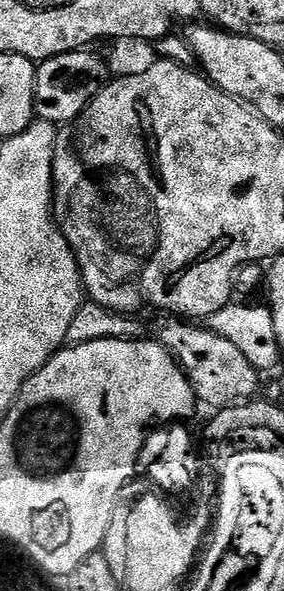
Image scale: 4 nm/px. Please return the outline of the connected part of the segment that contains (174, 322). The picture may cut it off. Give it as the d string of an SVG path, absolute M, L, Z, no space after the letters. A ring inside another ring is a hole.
M171 319L168 321L171 322L157 335L157 341L175 358L184 376L187 377L188 383L191 384L191 390L194 391L196 398L202 404L204 401L205 404L212 405L212 410L218 411L227 406L248 402L258 394L255 393L258 389L260 392L261 381L259 385L259 378L261 378L261 373L250 365L245 356L241 355L241 352L236 347L233 347L229 340L221 338L221 336L211 332L207 327L198 329L195 326L198 324L188 323L183 319Z

